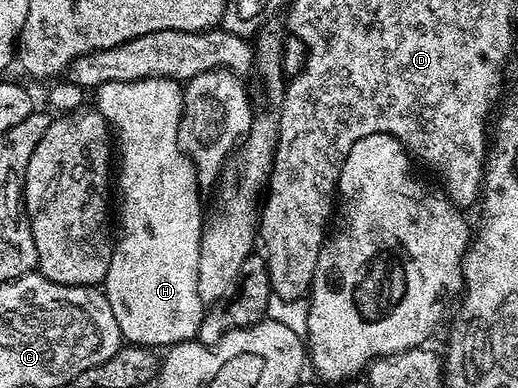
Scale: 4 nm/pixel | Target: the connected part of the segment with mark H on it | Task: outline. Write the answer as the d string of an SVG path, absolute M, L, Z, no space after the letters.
M137 79L136 81L112 81L111 83L101 84L96 89L96 95L98 95L98 100L96 100L96 106L98 112L106 118L107 123L110 124L111 128L116 132L116 151L122 154L122 164L117 164L116 167L116 191L122 194L122 236L117 236L114 252L112 253L112 261L108 265L108 273L104 280L104 290L108 301L112 305L112 314L116 316L116 325L120 325L120 333L122 334L123 340L127 344L137 345L140 347L147 347L151 349L169 349L174 346L175 343L188 343L191 342L197 336L198 330L200 329L202 316L204 314L204 304L200 293L198 292L198 266L200 265L200 257L202 256L202 248L204 246L204 235L202 239L202 199L198 196L198 190L200 190L200 184L198 181L198 172L195 171L193 163L186 158L181 147L178 146L178 126L182 120L182 98L184 96L184 87L181 82L177 79Z

